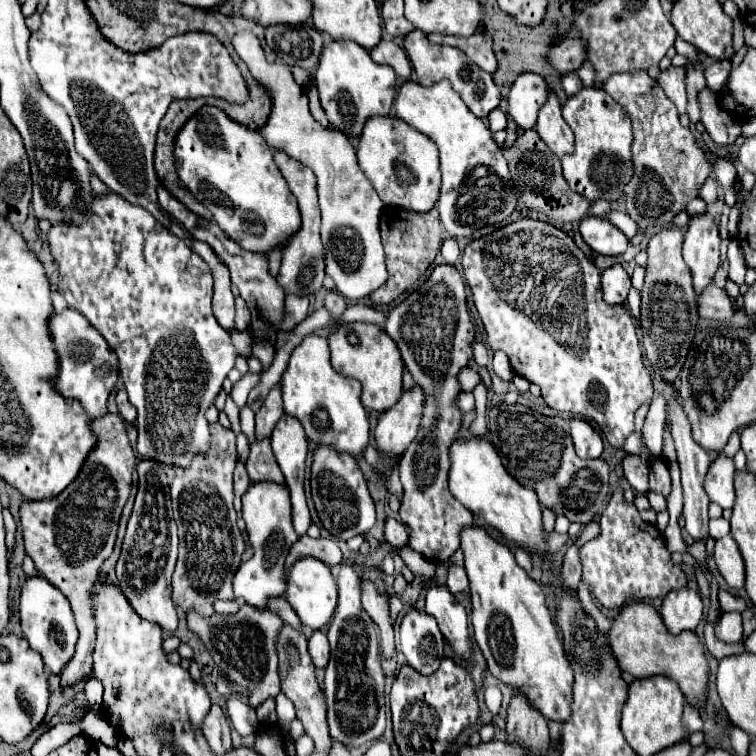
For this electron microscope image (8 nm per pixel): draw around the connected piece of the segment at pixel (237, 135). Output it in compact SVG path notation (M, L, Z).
M205 105L187 119L175 135L173 159L183 185L211 211L223 233L243 249L267 253L285 243L299 225L297 201L261 133L235 123L219 107Z

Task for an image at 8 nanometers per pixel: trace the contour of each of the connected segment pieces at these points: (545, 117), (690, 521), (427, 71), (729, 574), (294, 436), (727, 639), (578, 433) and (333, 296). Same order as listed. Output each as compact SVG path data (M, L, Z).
M549 93L545 105L539 109L539 119L535 125L539 137L555 151L555 155L563 157L573 147L573 131L567 121L561 117L561 103L553 93Z
M677 397L673 403L667 405L667 419L671 421L671 435L675 439L675 449L677 449L677 457L679 457L679 465L681 465L681 485L683 485L683 517L685 517L685 531L693 537L707 537L707 525L709 525L709 517L707 517L707 507L709 507L709 497L705 493L705 475L707 475L707 467L709 467L709 455L691 439L691 429L689 423L683 415L681 409L681 399Z
M413 31L411 35L407 35L405 39L405 51L415 67L417 79L421 85L433 85L435 81L441 81L443 77L451 81L453 89L461 95L461 99L465 101L465 105L473 111L475 117L485 119L489 115L489 111L493 111L499 101L501 101L501 93L493 83L493 77L489 73L485 73L481 67L477 67L475 63L471 63L471 59L455 49L455 47L443 47L443 45L431 45L427 41L427 35L423 31Z
M731 535L717 539L713 549L713 559L719 567L721 577L727 581L731 589L743 589L745 585L745 567L743 559L739 555L737 543L731 539Z
M283 415L271 433L271 447L291 493L295 531L297 535L305 535L311 517L303 493L307 437L303 435L301 423L289 415Z
M721 613L721 617L715 623L715 637L729 645L741 643L743 641L741 613Z
M571 419L571 437L575 443L575 451L583 459L595 459L603 453L603 437L601 433L585 419Z
M329 291L329 293L327 293L327 297L325 297L325 307L327 307L327 309L331 311L331 315L337 319L337 317L345 311L347 303L345 303L343 295L339 295L337 291Z

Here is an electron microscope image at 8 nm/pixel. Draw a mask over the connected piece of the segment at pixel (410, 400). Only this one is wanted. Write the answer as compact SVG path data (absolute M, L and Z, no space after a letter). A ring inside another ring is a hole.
M415 385L413 389L403 389L399 401L381 413L375 427L375 439L383 455L401 457L409 443L415 439L423 419L423 401L423 387Z

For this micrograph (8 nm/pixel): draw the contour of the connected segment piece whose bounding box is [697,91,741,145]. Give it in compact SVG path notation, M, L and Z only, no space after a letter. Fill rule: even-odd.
M701 91L697 95L699 111L701 111L701 123L705 125L709 137L717 145L733 145L735 139L741 135L741 125L719 107L713 91Z

